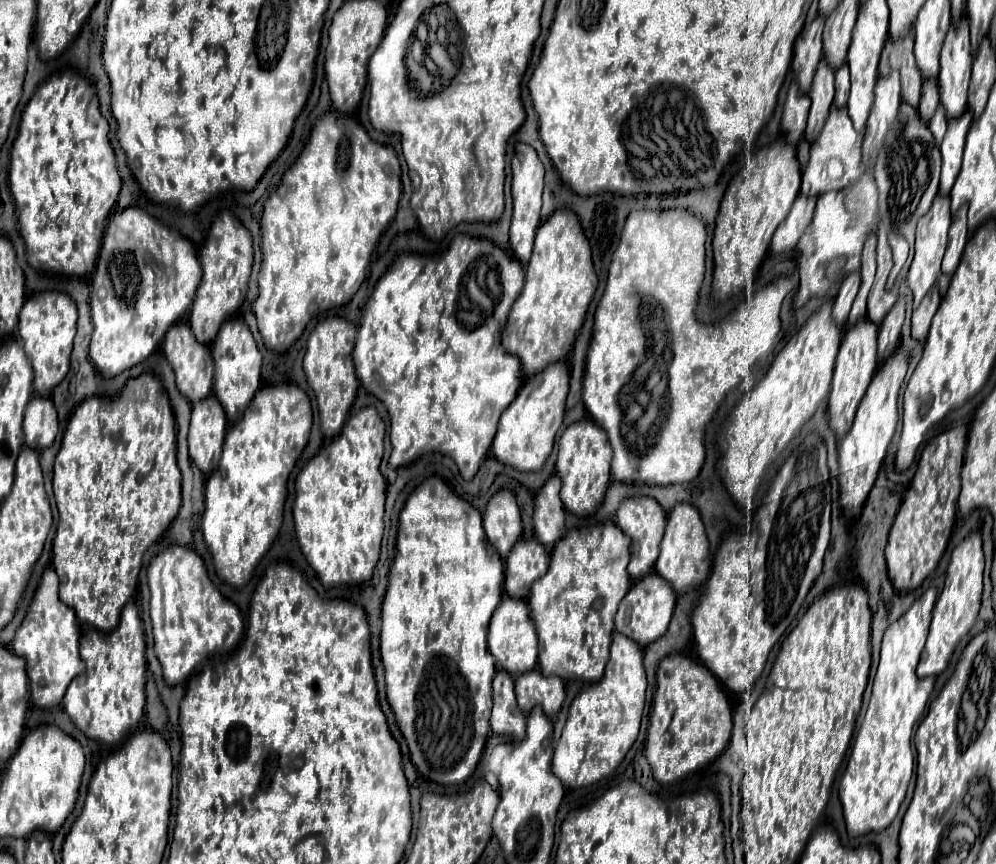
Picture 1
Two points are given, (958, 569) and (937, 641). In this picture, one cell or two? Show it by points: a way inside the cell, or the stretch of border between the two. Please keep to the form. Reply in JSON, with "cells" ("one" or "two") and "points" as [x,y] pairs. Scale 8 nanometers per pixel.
{"cells":"one","points":[[946,620]]}

